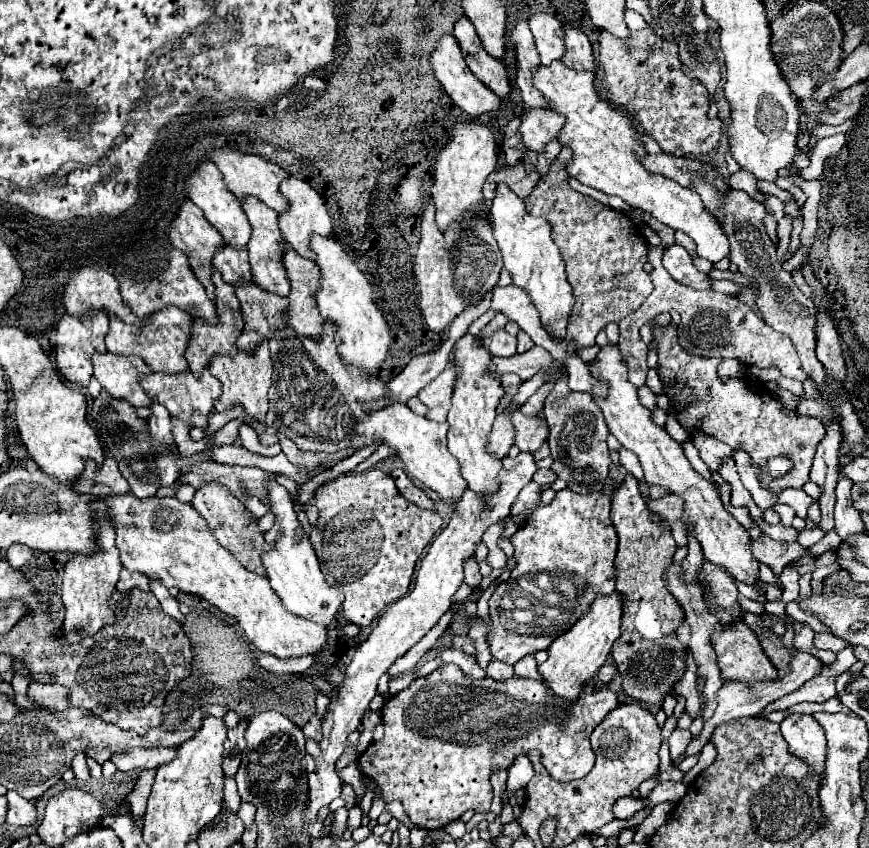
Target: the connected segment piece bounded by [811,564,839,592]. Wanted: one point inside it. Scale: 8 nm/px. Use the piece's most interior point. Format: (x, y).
(817, 577)

